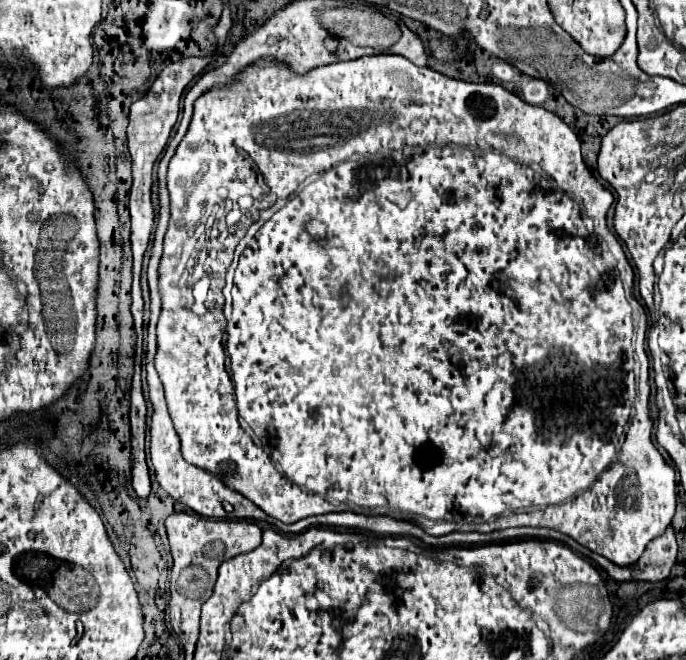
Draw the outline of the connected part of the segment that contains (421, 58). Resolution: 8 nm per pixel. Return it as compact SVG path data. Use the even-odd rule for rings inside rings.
M404 25L404 33L402 33L400 43L394 45L394 53L410 59L416 65L428 65L428 57L430 57L426 47L422 45L422 39L414 31L410 31L406 25Z

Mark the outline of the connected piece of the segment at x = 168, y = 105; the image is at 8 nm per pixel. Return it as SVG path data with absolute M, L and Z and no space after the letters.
M190 57L184 61L178 61L174 65L168 65L158 79L154 81L154 85L150 87L150 91L138 99L136 103L132 103L130 107L130 125L128 125L128 151L132 162L133 183L130 189L130 217L132 217L132 253L134 253L134 283L132 283L132 293L142 293L140 287L140 271L142 271L142 261L144 261L144 253L148 249L150 243L150 235L154 229L154 205L152 205L152 169L154 163L158 159L158 155L164 151L170 131L176 125L176 119L180 113L180 100L182 93L186 89L186 85L196 77L198 67L206 67L210 65L210 57L206 59L198 59L198 57Z

